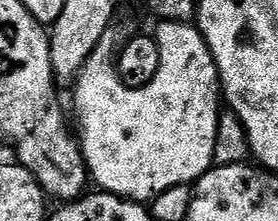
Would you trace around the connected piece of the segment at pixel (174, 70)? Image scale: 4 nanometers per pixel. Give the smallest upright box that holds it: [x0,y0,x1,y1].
[74,21,222,203]

